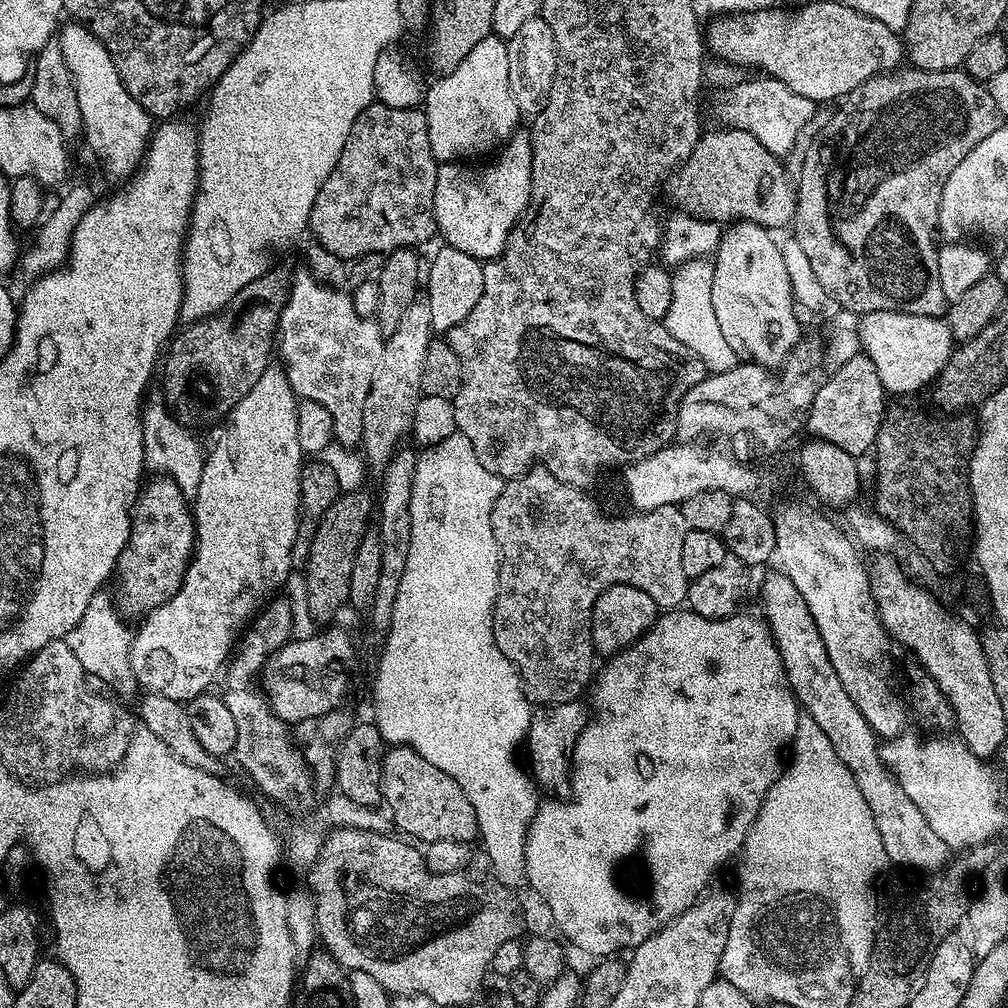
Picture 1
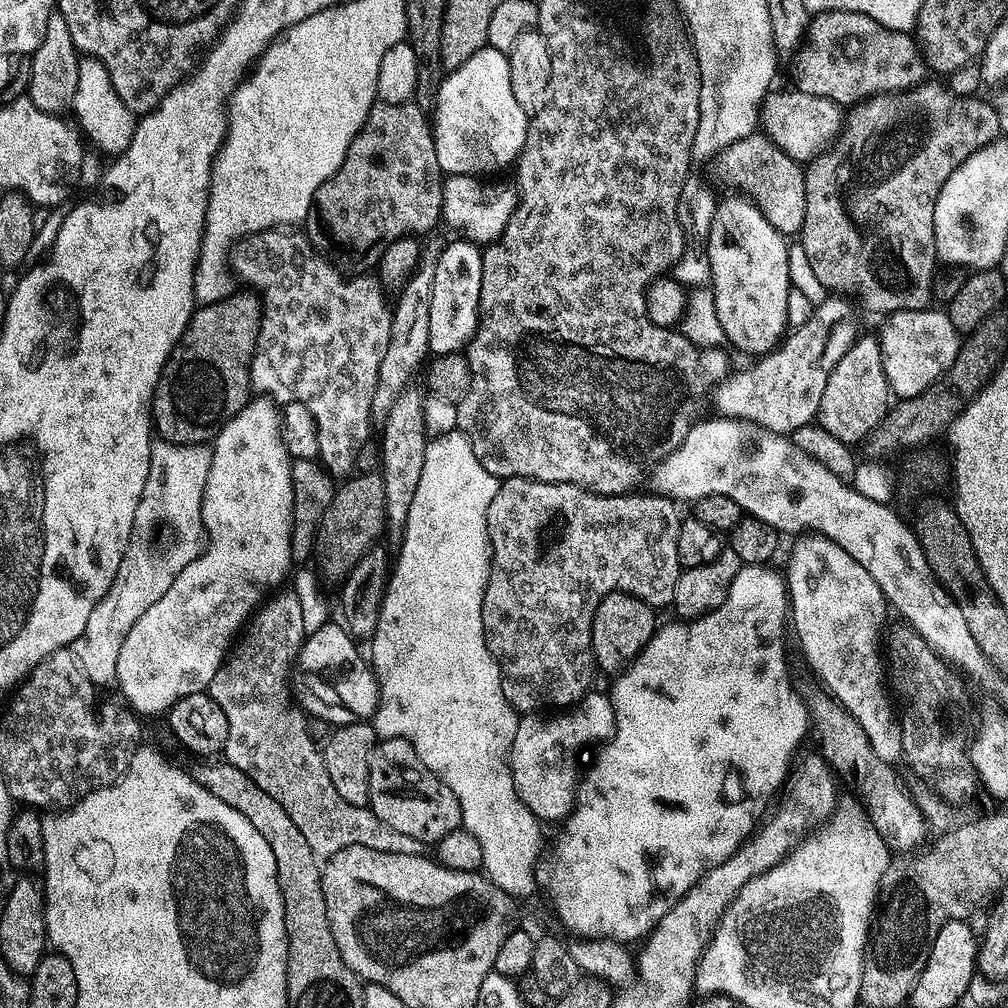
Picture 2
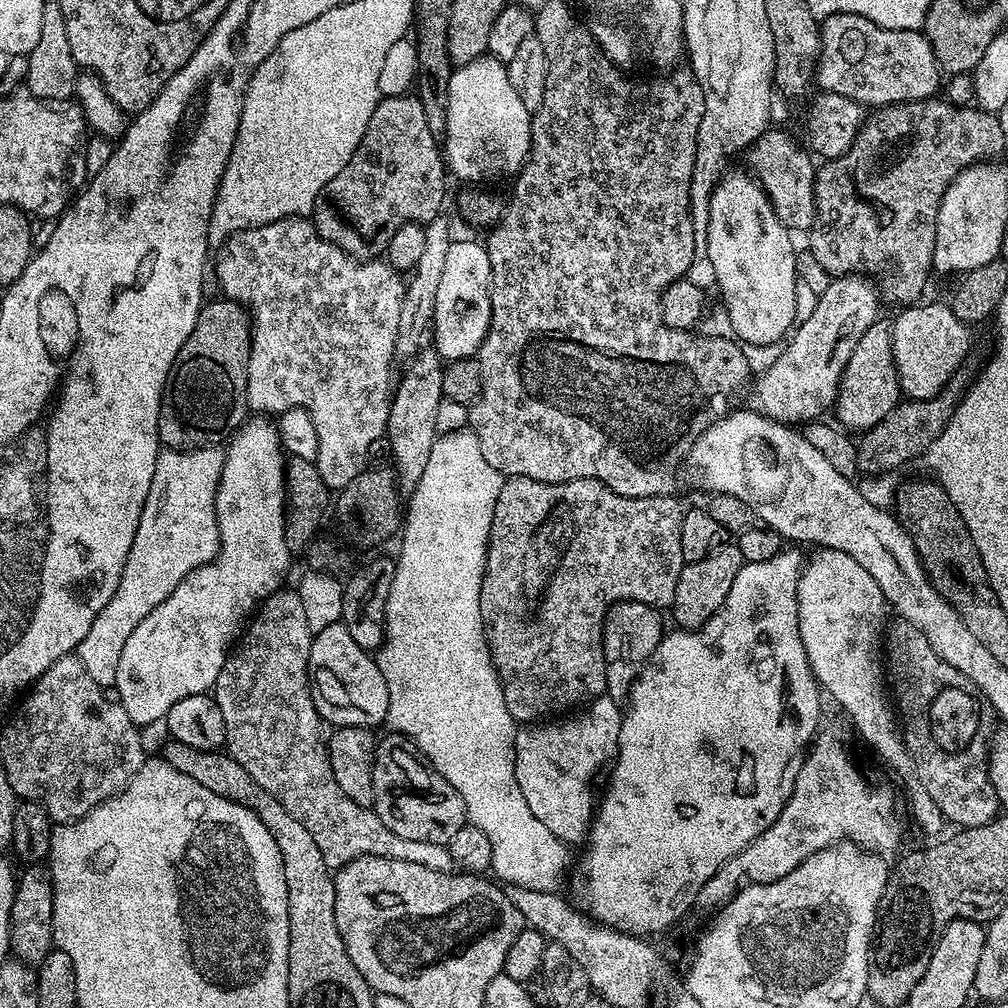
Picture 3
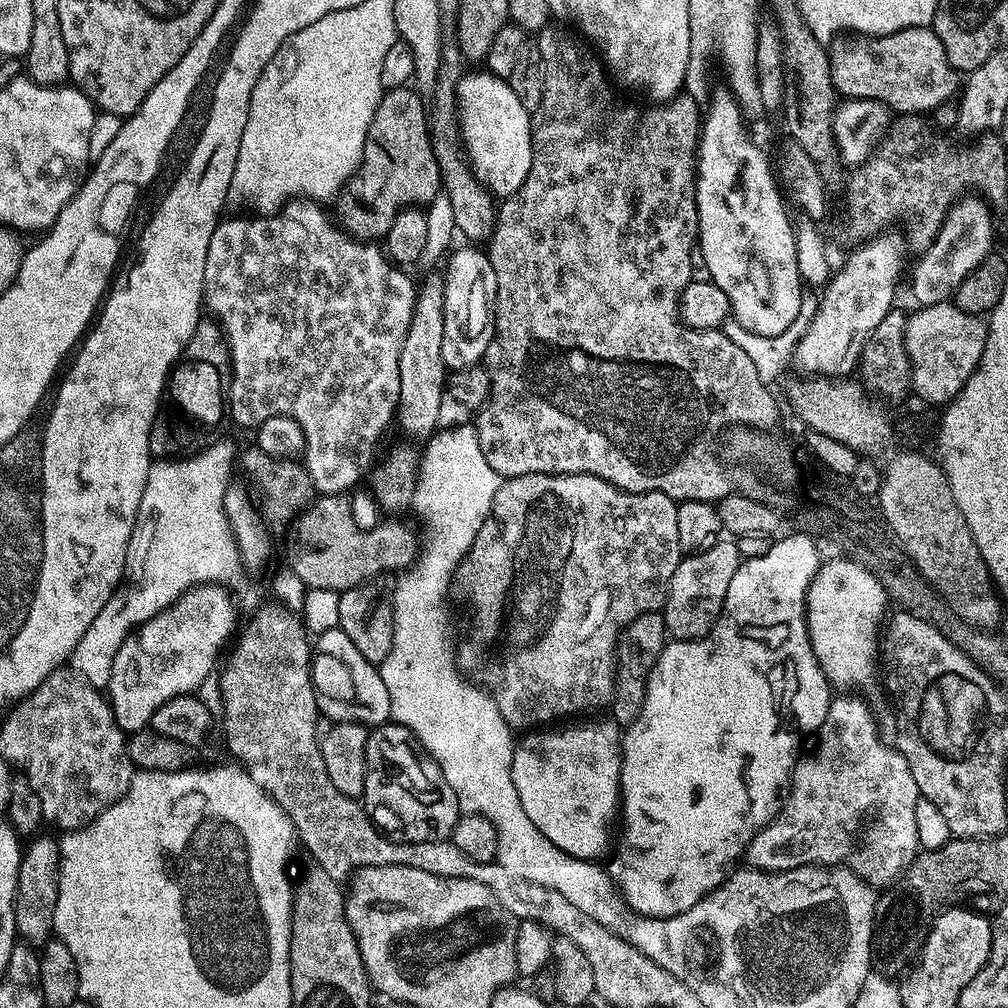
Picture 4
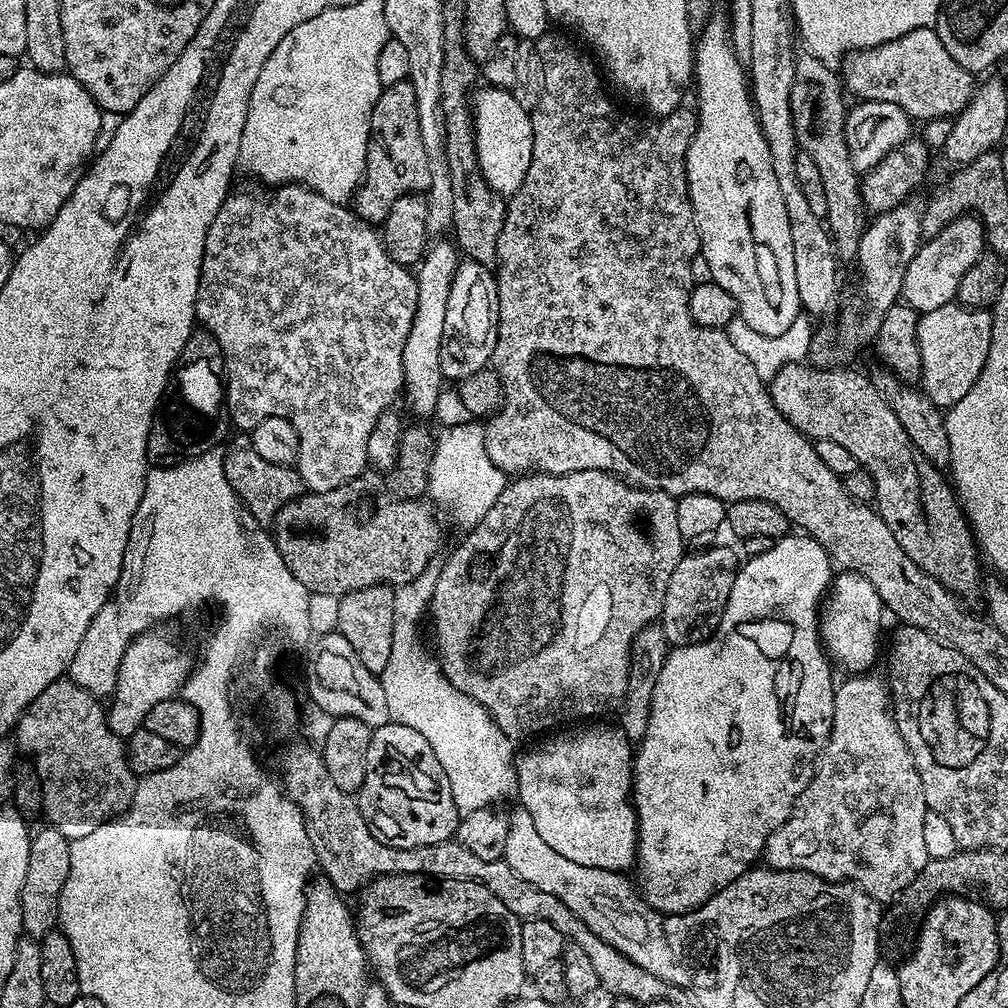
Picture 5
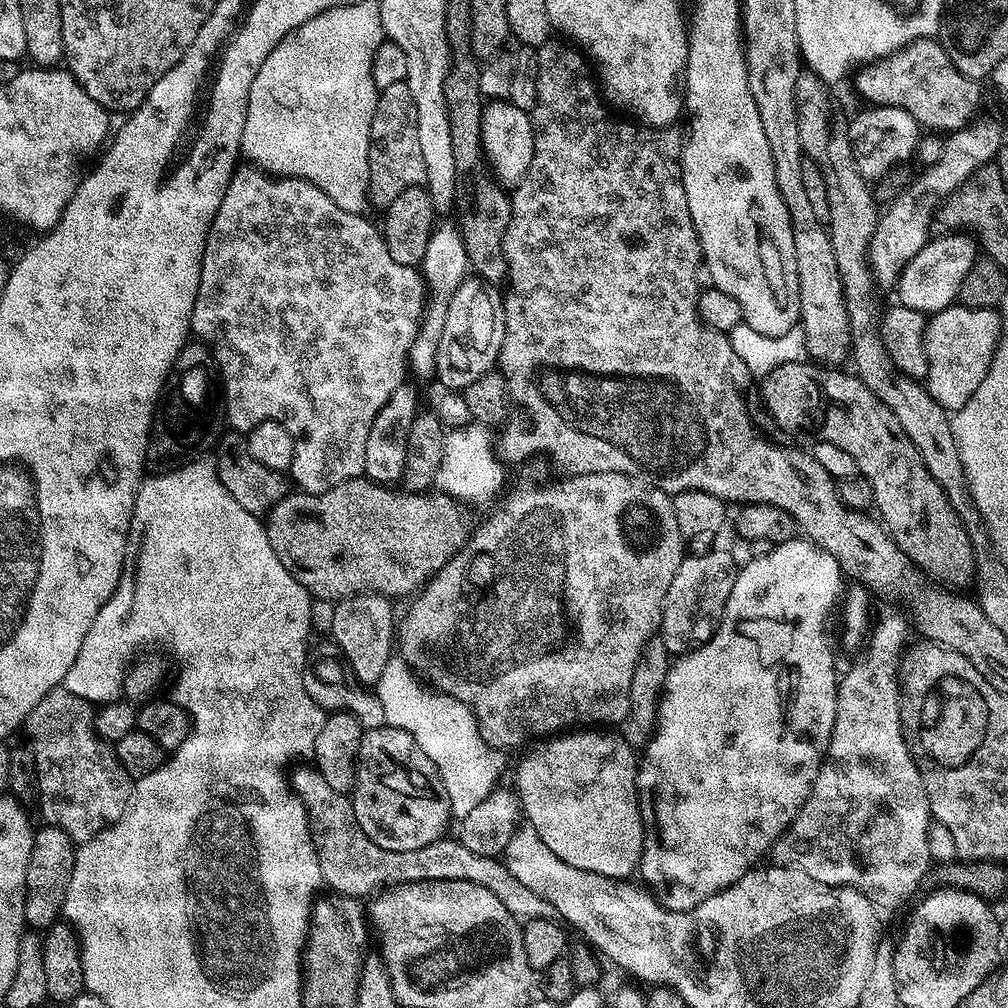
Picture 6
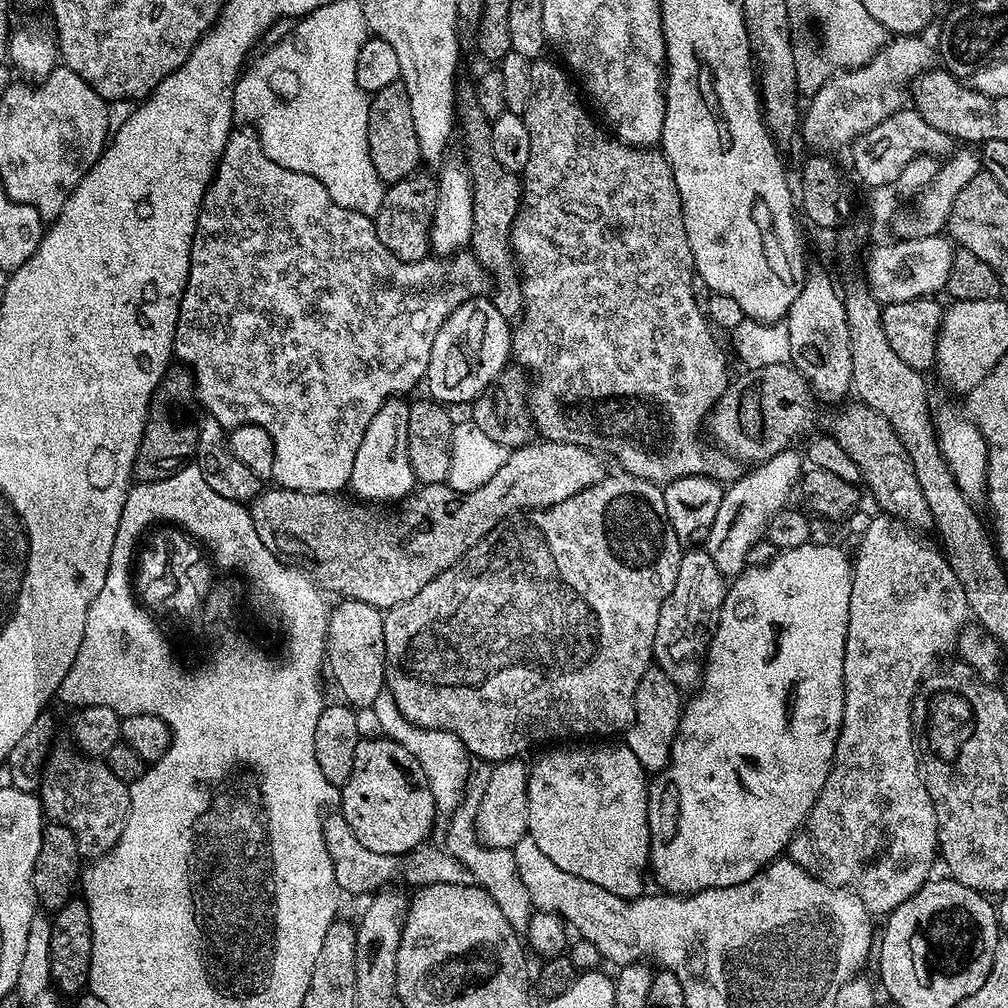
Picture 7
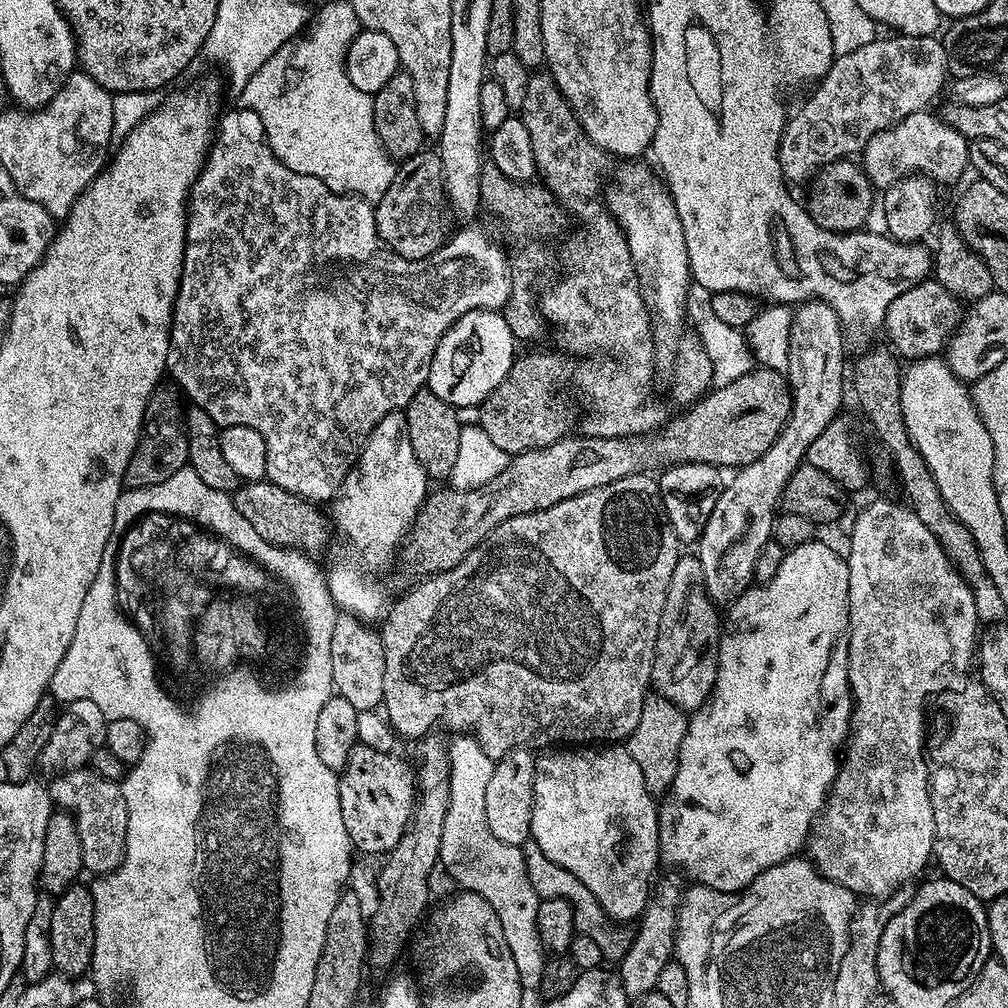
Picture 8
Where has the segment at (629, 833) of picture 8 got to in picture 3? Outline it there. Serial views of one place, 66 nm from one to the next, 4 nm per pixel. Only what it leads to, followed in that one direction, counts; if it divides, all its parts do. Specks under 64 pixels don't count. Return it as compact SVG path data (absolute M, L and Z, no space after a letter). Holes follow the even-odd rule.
M605 694L595 697L571 714L564 714L547 722L528 722L517 727L514 774L518 778L518 790L522 790L522 798L526 798L526 806L530 806L534 818L538 818L538 822L542 822L542 826L546 826L550 834L554 834L569 846L575 845L575 840L583 841L588 835L594 815L592 779L599 774L603 764L608 766L615 761L620 751L623 721L621 705Z

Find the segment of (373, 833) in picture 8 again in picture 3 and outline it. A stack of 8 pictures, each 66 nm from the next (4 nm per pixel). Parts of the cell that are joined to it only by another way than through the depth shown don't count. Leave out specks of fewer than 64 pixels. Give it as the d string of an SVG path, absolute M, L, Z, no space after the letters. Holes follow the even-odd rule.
M388 734L385 740L377 743L376 752L372 755L372 808L380 821L402 838L414 838L414 842L448 844L466 823L462 798L458 790L446 782L446 778L442 778L419 755L411 756L407 748L410 748L409 737L399 734Z

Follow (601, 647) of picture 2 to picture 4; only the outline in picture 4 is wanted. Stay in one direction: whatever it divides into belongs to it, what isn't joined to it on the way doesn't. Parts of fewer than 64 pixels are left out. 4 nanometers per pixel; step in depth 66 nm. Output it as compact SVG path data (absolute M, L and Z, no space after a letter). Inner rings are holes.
M643 612L621 629L614 649L616 690L612 693L610 705L611 719L615 720L617 724L627 726L634 723L640 716L640 707L644 705L648 675L654 662L658 662L665 643L666 629L664 617L660 612Z

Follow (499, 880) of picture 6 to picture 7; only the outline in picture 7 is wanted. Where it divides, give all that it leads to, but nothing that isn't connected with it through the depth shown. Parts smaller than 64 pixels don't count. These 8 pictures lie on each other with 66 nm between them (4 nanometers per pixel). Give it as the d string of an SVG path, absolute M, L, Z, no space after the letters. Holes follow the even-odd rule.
M342 814L329 815L325 821L324 837L326 838L332 865L336 874L336 885L345 893L368 892L375 893L377 890L391 885L392 880L401 872L408 884L423 886L425 884L462 884L466 880L466 869L443 847L428 848L421 846L405 859L404 856L391 856L390 854L374 854L374 850L366 850L362 842L350 830L346 818Z

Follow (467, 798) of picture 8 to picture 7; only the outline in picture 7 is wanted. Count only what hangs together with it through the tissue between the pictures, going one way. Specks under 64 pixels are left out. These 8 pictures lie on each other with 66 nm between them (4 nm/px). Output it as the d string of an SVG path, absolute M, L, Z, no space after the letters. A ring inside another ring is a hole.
M482 762L477 765L471 769L462 799L451 813L453 816L448 824L444 846L465 867L473 881L491 894L512 928L522 932L527 929L534 909L526 888L522 886L521 879L517 876L516 855L508 848L487 848L476 837L477 810L491 772L489 765Z

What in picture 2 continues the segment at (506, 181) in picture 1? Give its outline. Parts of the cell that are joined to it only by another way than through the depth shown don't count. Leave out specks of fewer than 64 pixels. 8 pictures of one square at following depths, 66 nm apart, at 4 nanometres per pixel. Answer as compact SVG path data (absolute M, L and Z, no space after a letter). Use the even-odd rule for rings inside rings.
M449 175L442 190L442 220L465 240L477 246L487 246L499 240L516 209L518 192L511 183L487 184L487 179L476 176Z

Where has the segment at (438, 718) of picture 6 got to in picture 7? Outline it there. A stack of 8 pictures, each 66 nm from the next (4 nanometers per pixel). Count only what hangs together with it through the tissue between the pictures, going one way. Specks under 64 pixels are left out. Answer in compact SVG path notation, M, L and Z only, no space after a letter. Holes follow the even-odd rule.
M387 690L378 694L374 707L381 722L383 735L387 739L399 740L401 744L406 745L424 767L424 772L428 776L432 793L436 799L437 809L452 810L456 808L458 794L464 792L470 773L470 763L468 764L470 753L463 741L456 733L442 728L421 728L419 724L411 724L402 714L402 710L398 710L391 692Z

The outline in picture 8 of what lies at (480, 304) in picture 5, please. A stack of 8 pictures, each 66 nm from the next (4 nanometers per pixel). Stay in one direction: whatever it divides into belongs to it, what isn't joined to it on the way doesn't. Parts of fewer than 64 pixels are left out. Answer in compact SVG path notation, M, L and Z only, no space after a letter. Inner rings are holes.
M490 308L470 310L462 314L462 318L455 320L438 342L426 386L434 394L438 394L442 402L451 404L455 409L481 405L496 389L498 382L506 378L517 355L516 348L518 341L510 334L510 326L506 326L503 311Z

